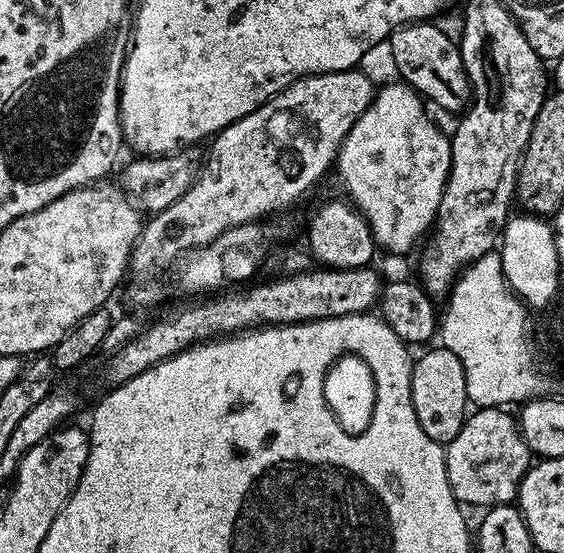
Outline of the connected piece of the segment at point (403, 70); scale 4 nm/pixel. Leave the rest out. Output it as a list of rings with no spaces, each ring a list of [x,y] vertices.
[[[419,22],[394,29],[388,37],[390,56],[401,79],[431,105],[446,112],[461,114],[470,106],[470,79],[464,70],[462,49],[446,32],[441,32],[434,22]]]

